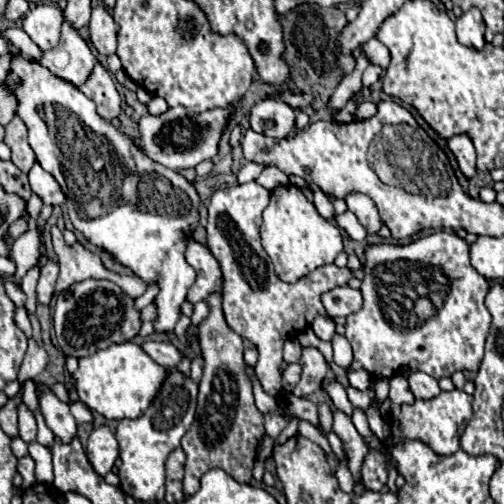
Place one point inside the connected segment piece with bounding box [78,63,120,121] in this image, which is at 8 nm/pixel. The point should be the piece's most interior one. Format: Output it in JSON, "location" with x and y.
{"location":[99,86]}

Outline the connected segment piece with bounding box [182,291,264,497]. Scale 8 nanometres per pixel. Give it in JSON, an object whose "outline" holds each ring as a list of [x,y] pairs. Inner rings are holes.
{"outline":[[[214,291],[206,299],[208,317],[198,325],[198,339],[204,357],[204,375],[200,379],[196,421],[182,437],[186,453],[184,495],[190,497],[200,487],[200,477],[210,469],[224,469],[240,483],[252,481],[252,465],[256,459],[256,443],[264,435],[264,415],[258,411],[252,395],[250,379],[244,371],[242,337],[228,329],[222,313],[222,293]]]}

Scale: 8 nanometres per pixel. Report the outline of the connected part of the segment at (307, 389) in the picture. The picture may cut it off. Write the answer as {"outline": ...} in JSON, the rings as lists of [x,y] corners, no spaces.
{"outline":[[[304,347],[302,349],[302,357],[300,357],[300,365],[302,365],[302,379],[294,389],[294,395],[310,395],[314,393],[322,379],[328,373],[328,363],[324,361],[322,353],[314,347]]]}

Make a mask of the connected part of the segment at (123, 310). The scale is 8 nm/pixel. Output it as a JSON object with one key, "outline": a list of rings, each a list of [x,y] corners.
{"outline":[[[86,279],[60,293],[54,303],[52,319],[58,345],[66,355],[74,357],[96,353],[112,343],[132,341],[138,337],[142,327],[140,311],[134,307],[134,299],[108,279]]]}

